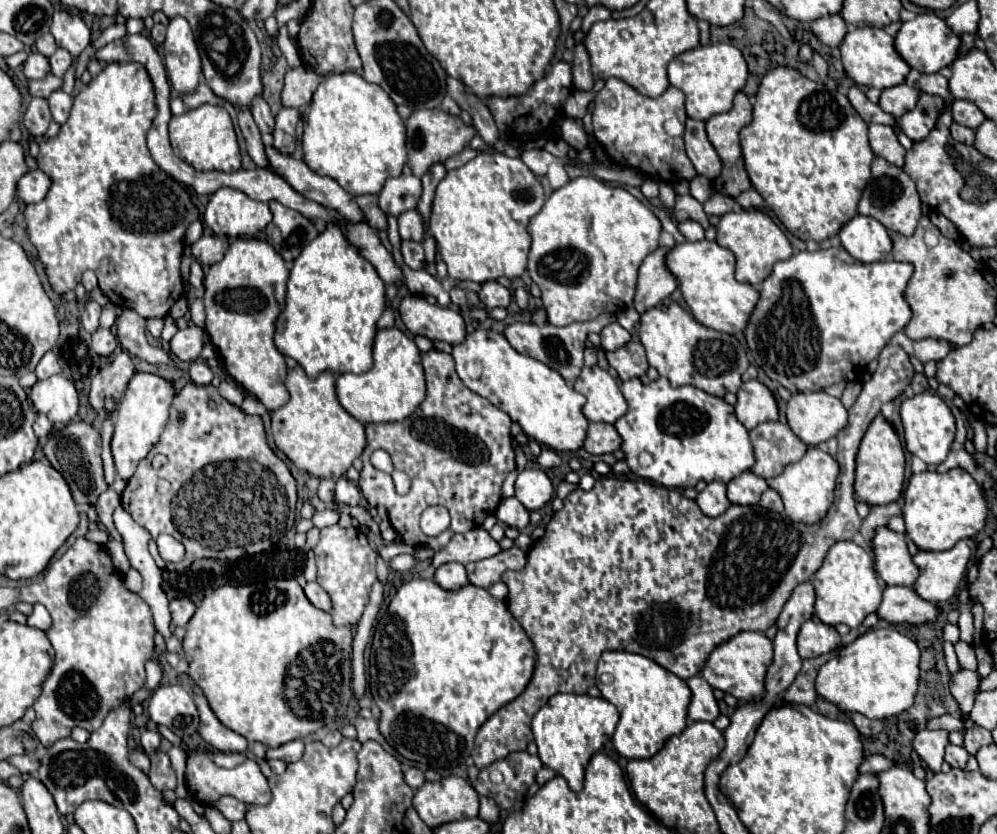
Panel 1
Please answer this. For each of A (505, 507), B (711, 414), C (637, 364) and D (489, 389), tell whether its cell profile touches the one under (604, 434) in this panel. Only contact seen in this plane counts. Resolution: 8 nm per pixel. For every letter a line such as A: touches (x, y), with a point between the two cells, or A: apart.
A: apart
B: touches (618, 434)
C: apart
D: touches (585, 434)

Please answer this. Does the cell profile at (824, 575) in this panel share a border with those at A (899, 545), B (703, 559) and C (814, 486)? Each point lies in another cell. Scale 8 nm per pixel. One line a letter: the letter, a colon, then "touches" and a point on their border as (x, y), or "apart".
A: touches (874, 567)
B: touches (826, 554)
C: apart

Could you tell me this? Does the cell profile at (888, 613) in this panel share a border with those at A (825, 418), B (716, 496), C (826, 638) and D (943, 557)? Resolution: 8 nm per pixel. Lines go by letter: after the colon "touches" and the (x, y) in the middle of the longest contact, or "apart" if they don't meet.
A: apart
B: apart
C: apart
D: touches (922, 597)

